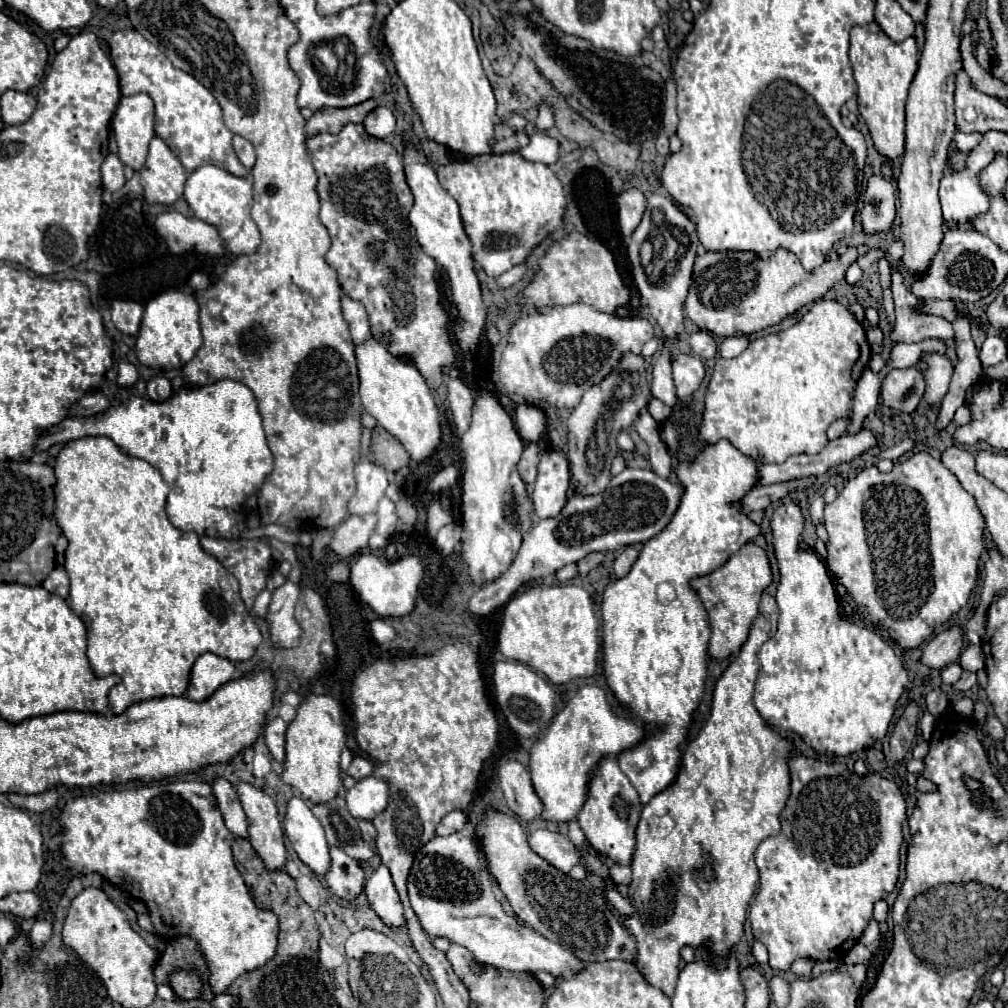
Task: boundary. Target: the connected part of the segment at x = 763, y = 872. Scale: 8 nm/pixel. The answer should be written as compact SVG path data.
M806 756L790 758L788 766L790 766L790 776L792 776L792 794L786 802L784 812L780 814L780 822L782 822L780 834L766 838L754 854L756 856L756 866L760 870L760 890L758 890L758 894L756 894L756 898L750 906L750 912L748 912L748 918L752 922L752 932L768 948L770 966L774 970L788 970L790 964L798 958L842 960L848 954L848 950L858 942L864 928L868 926L868 922L872 918L874 902L886 898L898 882L898 866L900 866L898 852L900 852L900 844L902 844L900 836L902 836L902 822L906 820L906 802L904 802L904 796L900 794L898 786L892 780L886 780L876 772L868 772L864 776L858 776L852 770L848 770L846 764L842 764L842 762L830 762L830 760L806 758Z

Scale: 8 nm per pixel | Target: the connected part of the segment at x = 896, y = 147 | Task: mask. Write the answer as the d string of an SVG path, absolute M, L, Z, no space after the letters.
M876 22L868 26L856 26L850 34L850 62L854 66L854 80L858 84L858 112L866 120L874 148L888 160L896 160L904 154L904 108L908 88L918 70L916 40L908 38L894 44Z

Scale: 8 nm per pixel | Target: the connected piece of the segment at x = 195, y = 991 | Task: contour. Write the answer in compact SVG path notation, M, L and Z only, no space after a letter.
M180 970L180 972L174 972L170 976L170 986L174 988L174 992L184 998L184 1000L194 1000L200 996L200 990L202 990L202 978L200 974L194 970L194 972L186 972L186 970Z

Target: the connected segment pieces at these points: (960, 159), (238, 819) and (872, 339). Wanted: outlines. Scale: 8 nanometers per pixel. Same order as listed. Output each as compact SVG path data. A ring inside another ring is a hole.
M954 150L952 158L950 158L950 170L952 172L960 172L964 170L964 164L966 164L966 158L968 158L970 152L962 152L962 150Z
M218 778L214 784L214 794L218 798L218 806L220 812L224 816L224 822L228 826L228 830L236 836L236 838L248 838L248 822L246 822L246 814L242 810L242 804L234 792L234 788L230 786L228 780Z
M864 318L864 322L862 322L862 324L866 326L866 332L868 332L868 342L870 342L870 346L872 346L872 352L882 354L882 330L880 330L878 326L870 326L866 318Z

